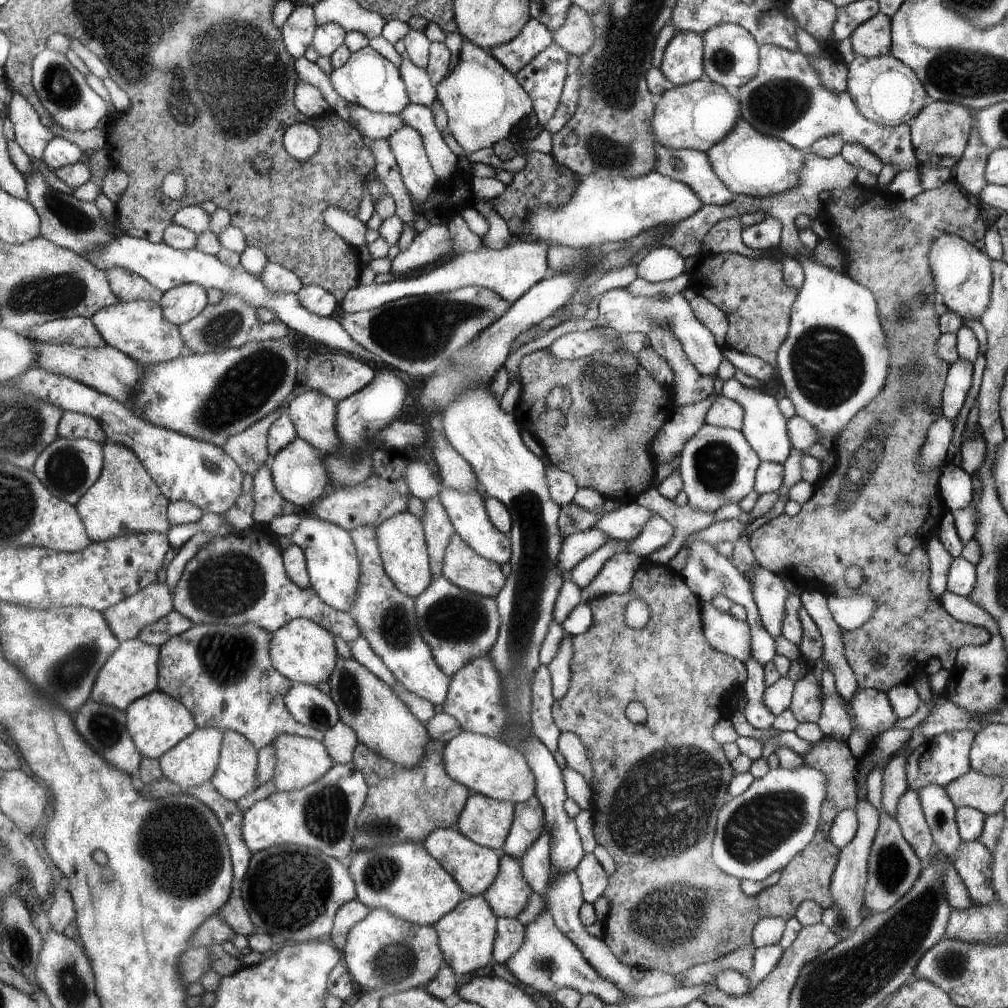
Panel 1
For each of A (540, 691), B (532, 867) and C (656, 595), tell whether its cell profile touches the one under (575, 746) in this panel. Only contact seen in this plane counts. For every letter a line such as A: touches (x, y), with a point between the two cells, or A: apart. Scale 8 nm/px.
A: touches (557, 740)
B: apart
C: touches (584, 749)

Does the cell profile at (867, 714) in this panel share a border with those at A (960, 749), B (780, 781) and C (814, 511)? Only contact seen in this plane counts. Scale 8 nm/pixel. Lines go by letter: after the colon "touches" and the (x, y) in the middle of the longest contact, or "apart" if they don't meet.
A: apart
B: apart
C: touches (871, 688)

